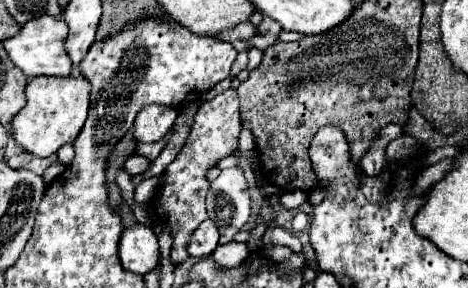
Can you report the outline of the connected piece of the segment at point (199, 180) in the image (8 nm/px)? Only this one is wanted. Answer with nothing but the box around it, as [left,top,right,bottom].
[151,90,241,264]

